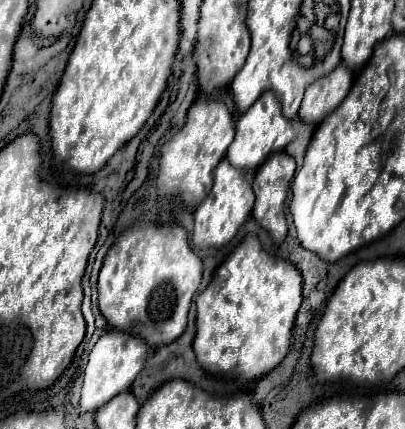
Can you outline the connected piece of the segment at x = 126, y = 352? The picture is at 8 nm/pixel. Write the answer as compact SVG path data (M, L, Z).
M125 331L105 333L95 343L95 347L91 349L89 363L85 367L81 401L79 401L81 413L97 411L101 405L105 405L115 395L119 395L123 391L129 391L131 383L135 381L135 377L139 375L139 371L145 365L145 357L147 357L147 343L143 343L143 339L139 339L137 335L131 335L131 333L125 333Z

